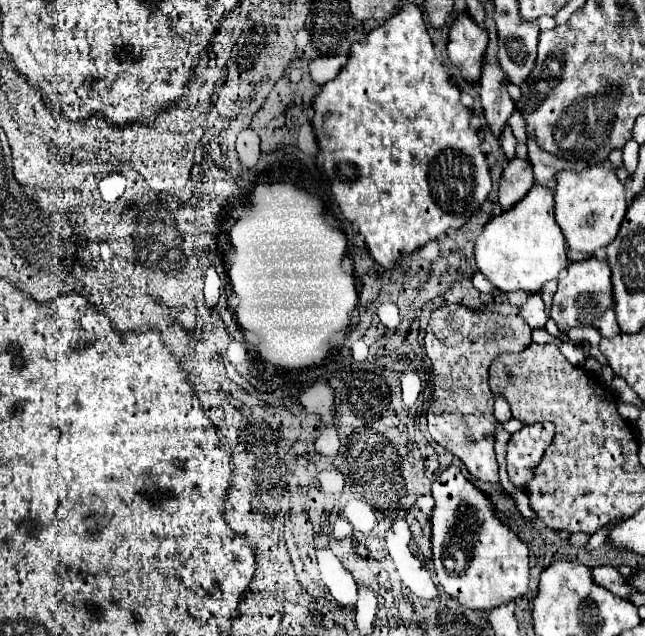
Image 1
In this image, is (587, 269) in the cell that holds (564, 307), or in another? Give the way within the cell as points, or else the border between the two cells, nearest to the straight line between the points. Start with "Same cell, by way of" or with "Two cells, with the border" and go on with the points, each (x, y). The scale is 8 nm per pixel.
Same cell, by way of (571, 283)

